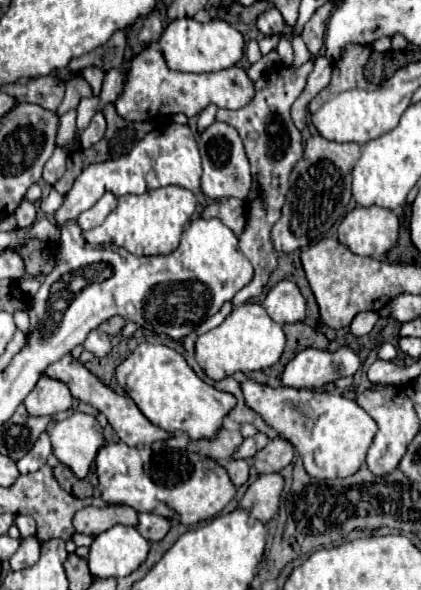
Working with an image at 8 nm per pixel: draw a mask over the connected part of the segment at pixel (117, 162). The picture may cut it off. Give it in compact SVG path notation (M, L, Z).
M168 124L162 128L156 128L148 132L132 150L130 154L124 154L117 159L109 159L105 162L90 164L82 170L82 174L76 178L70 192L64 196L62 206L56 210L56 226L62 228L66 222L76 220L84 210L92 208L104 192L112 192L114 196L124 194L144 194L146 190L176 184L182 188L188 188L192 192L200 190L200 154L194 140L192 130L186 124Z

